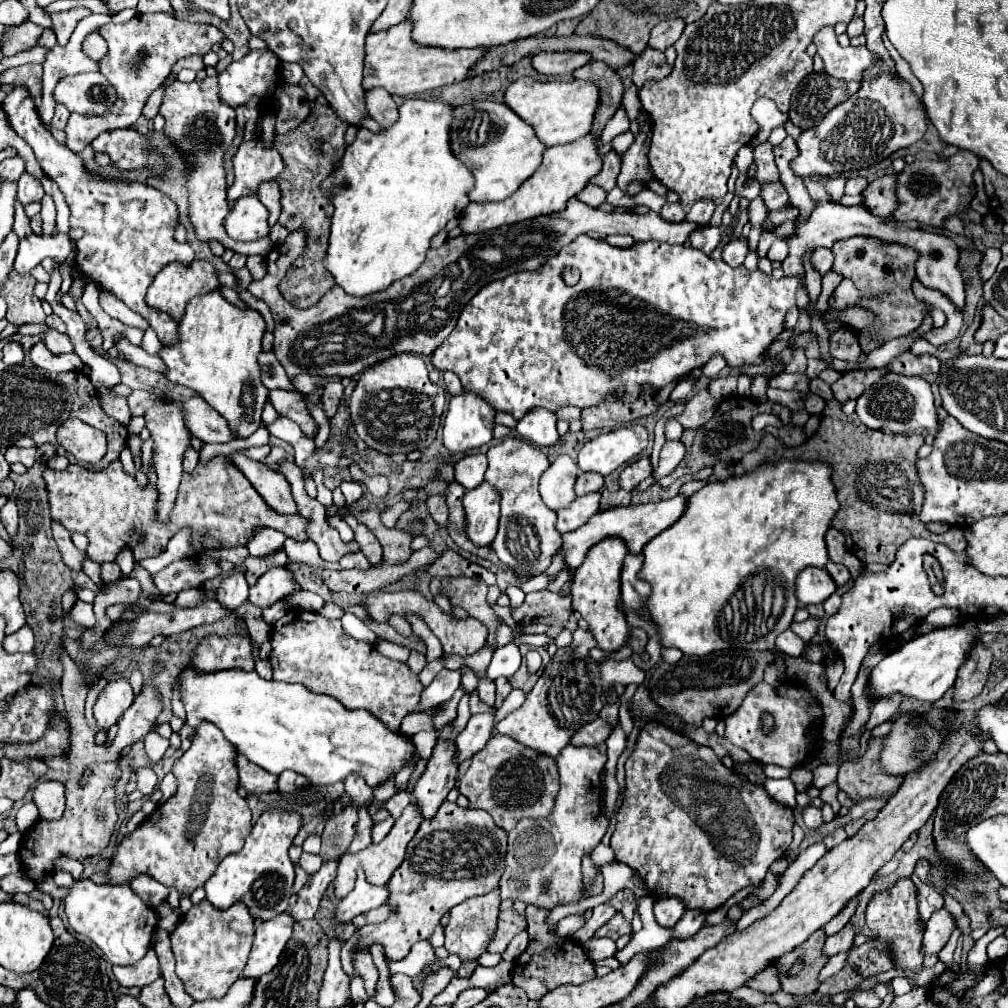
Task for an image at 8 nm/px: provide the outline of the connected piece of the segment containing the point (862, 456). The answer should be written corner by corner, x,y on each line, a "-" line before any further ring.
831,400
821,412
819,430
801,446
789,448
777,436
765,432
761,444
751,450
739,464
735,464
735,474
743,470
753,470
763,458
791,458
791,460
823,460
833,466
833,482
837,486
837,498
841,510
833,518
833,528
841,530
847,538
847,548
859,560
865,560
867,554
879,556
883,564
895,558
899,544
905,544
909,538
929,538
935,542
947,544
951,550
965,548
965,536
961,528
947,530
945,534
933,534
919,520
923,486
919,482
915,460
917,450
923,444
921,434
887,434
865,426
857,414
845,416
839,412
839,402

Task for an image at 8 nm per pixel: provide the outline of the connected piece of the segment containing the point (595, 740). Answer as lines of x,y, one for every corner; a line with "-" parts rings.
597,718
597,720
593,720
593,722
589,722
589,724
585,724
575,736
573,736
573,746
599,746
599,744
603,744
607,738
609,738
609,734
613,732
613,726
607,722
607,720
603,720
603,718

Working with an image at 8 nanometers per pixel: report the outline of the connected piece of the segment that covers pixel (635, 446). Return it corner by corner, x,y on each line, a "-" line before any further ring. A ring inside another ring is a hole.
633,424
589,440
581,448
577,464
583,472
599,472
607,476
645,448
647,430
641,424

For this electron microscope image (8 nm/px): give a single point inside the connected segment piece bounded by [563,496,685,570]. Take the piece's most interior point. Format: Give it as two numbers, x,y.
635,525

